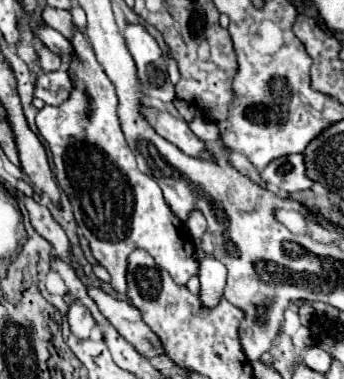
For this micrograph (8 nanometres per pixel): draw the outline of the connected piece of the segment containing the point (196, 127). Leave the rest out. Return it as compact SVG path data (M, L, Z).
M195 116L191 122L189 122L189 128L191 132L203 140L203 142L211 142L211 140L217 140L219 138L219 130L217 130L217 124L203 118L203 116Z

